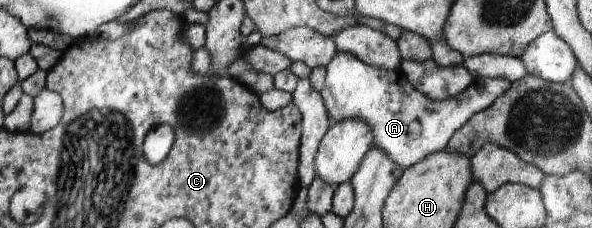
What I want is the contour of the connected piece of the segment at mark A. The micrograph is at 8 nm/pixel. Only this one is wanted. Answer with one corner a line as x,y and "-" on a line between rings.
338,53
325,69
322,96
329,120
332,124
359,119
372,128
372,147
382,149
400,169
421,163
429,155
446,150
455,133
462,129
472,116
487,111
497,99
511,88
511,81
502,78
475,76
474,82
461,95
444,101
424,97
407,80
401,70
384,69
368,65
350,53

